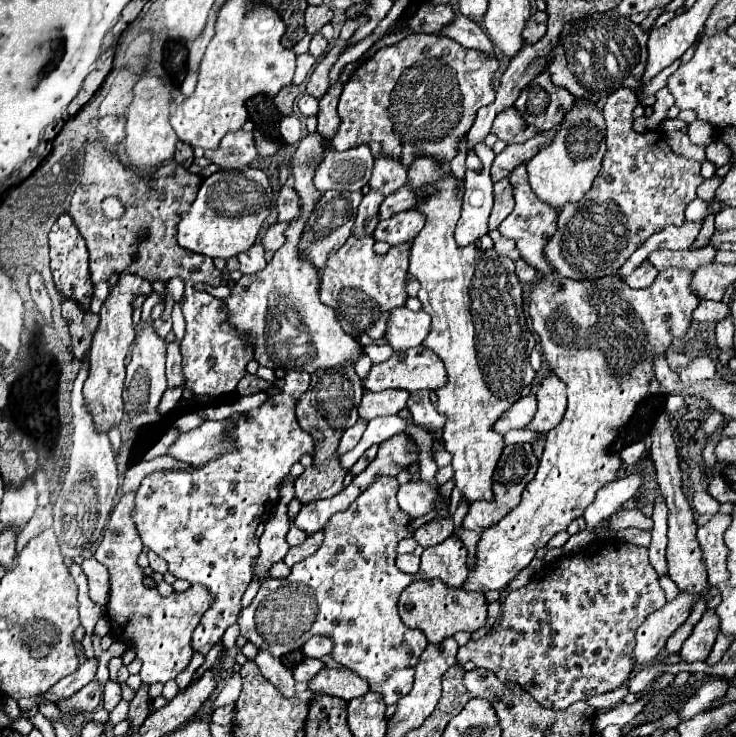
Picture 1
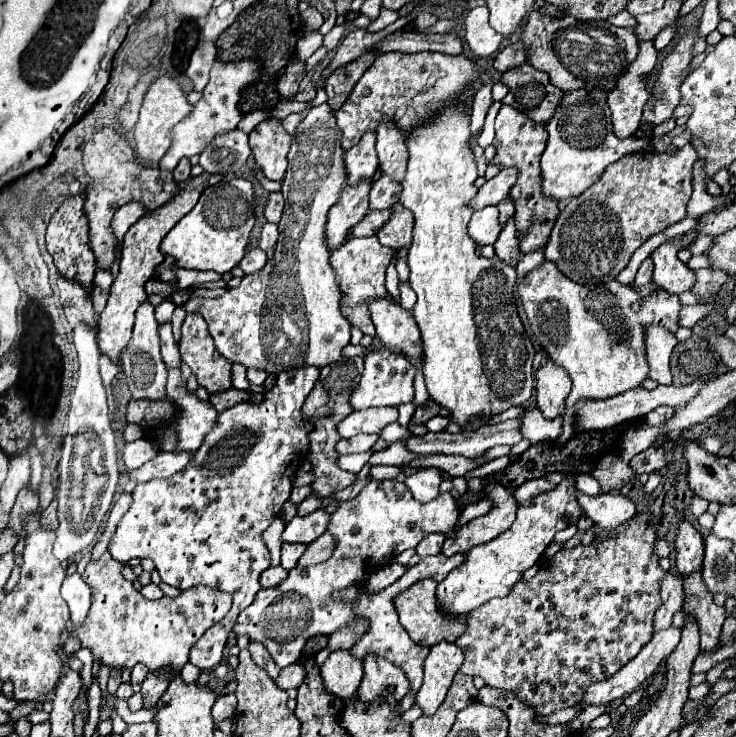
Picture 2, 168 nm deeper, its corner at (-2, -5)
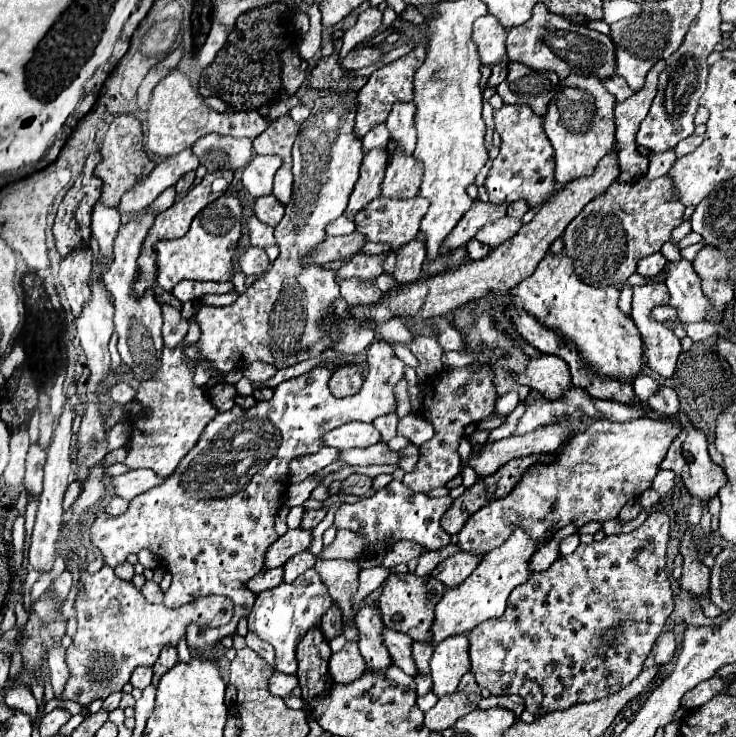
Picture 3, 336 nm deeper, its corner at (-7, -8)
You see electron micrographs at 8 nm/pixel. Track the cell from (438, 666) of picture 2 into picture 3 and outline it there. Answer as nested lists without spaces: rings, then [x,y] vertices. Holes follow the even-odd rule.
[[[464,634],[452,636],[446,642],[434,646],[430,660],[430,674],[434,678],[434,688],[438,696],[452,694],[458,688],[460,678],[470,670],[468,660],[468,638]]]

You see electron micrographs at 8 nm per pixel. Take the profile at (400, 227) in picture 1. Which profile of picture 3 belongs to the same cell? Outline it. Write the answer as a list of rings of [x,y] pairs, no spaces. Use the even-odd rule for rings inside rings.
[[[378,196],[376,200],[366,204],[354,216],[354,224],[356,224],[356,230],[360,234],[364,234],[366,240],[370,240],[370,242],[388,242],[392,246],[392,250],[394,250],[394,248],[400,248],[402,244],[406,244],[406,242],[410,242],[410,240],[414,240],[418,236],[420,220],[424,218],[428,206],[430,206],[430,200],[426,200],[422,196],[414,196],[410,200]]]

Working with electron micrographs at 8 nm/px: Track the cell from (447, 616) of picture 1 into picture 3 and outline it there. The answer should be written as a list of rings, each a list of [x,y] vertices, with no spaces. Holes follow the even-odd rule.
[[[390,572],[384,586],[382,586],[382,594],[378,598],[384,626],[390,628],[390,630],[408,634],[414,642],[424,642],[424,640],[428,642],[430,626],[432,626],[432,620],[434,620],[434,608],[441,600],[444,591],[445,586],[440,581],[430,578],[430,576],[418,578],[410,572],[406,572],[406,574]]]

